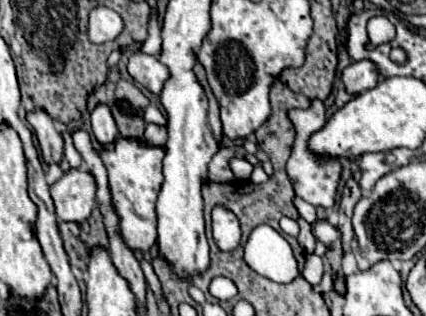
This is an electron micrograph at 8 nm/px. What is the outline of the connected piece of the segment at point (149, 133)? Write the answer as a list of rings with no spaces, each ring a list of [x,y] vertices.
[[[147,125],[145,129],[145,135],[141,137],[145,143],[149,145],[157,145],[157,147],[163,147],[165,141],[167,141],[167,129],[161,127],[161,125]]]

